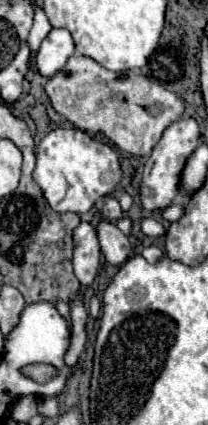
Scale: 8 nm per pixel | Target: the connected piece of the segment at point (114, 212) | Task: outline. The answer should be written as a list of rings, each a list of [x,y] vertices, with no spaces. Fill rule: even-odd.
[[[108,197],[104,201],[104,207],[102,207],[102,217],[116,223],[120,217],[122,217],[122,209],[120,209],[120,203],[116,197]]]

